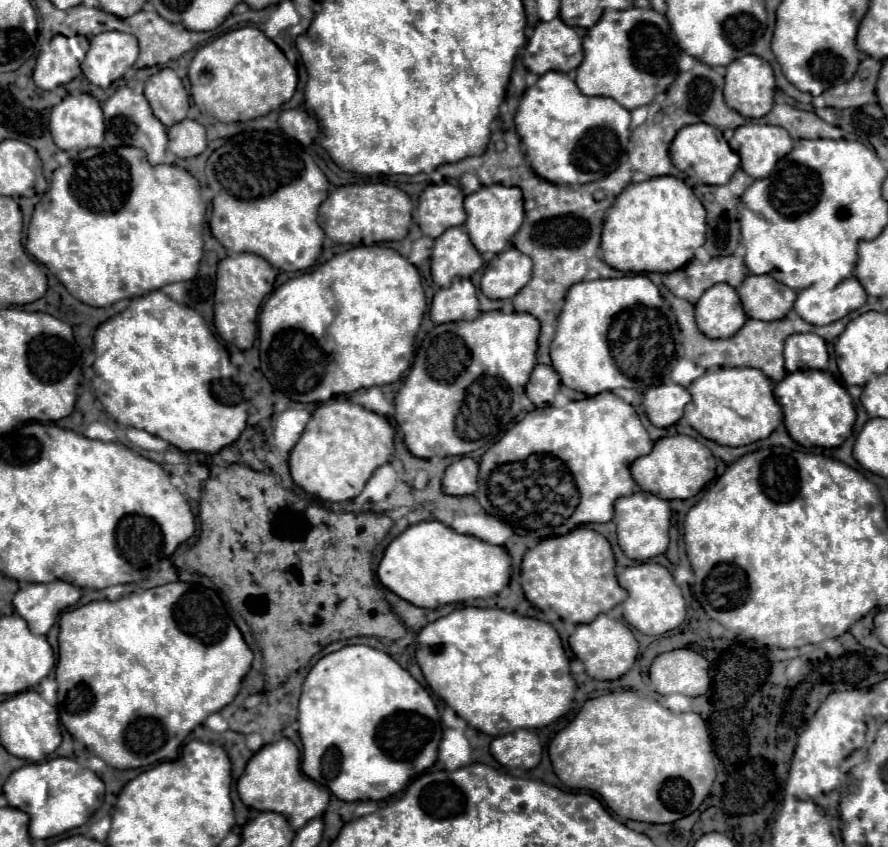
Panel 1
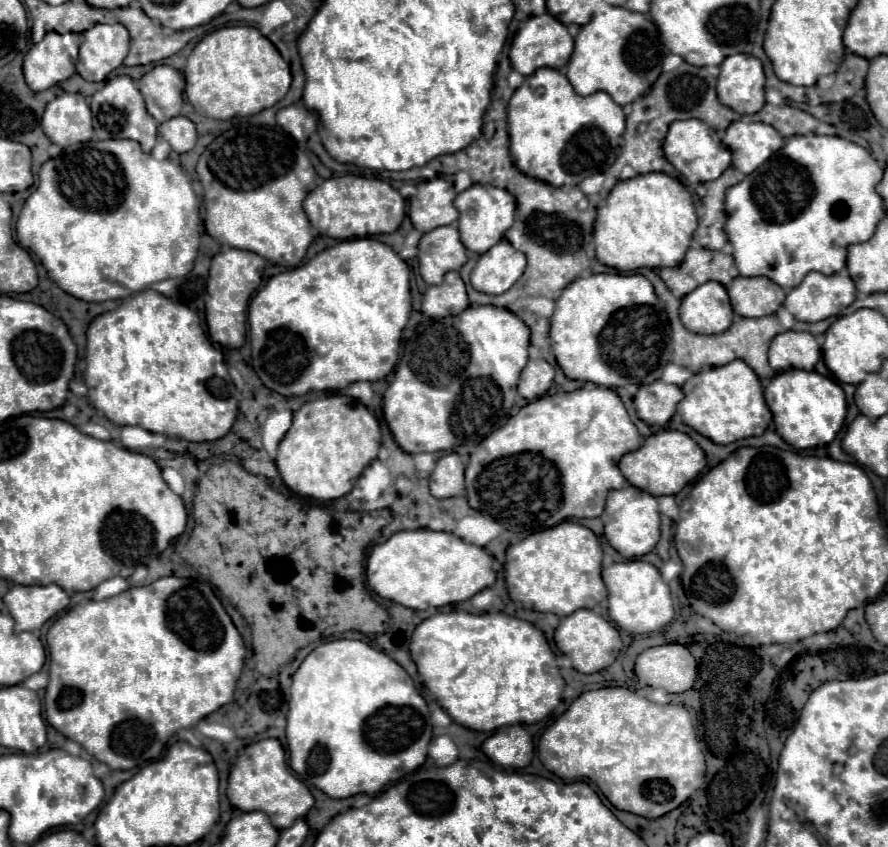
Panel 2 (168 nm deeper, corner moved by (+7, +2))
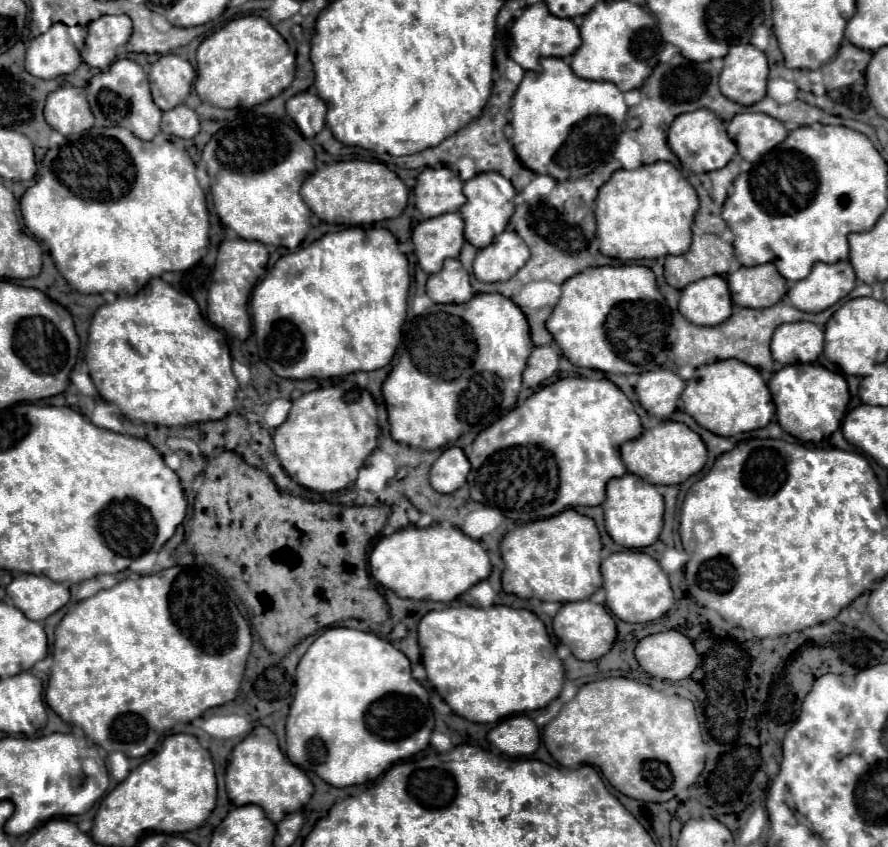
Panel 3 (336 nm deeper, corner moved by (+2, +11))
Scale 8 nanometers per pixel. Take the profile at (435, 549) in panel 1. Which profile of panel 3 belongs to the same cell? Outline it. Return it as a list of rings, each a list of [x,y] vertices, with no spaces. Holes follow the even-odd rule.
[[[434,523],[430,527],[406,527],[382,537],[370,553],[372,577],[398,597],[424,601],[454,601],[472,585],[488,579],[492,571],[486,549],[458,527]]]

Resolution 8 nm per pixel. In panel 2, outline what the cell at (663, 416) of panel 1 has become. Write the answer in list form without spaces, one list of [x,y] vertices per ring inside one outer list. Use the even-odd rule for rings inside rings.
[[[655,380],[653,384],[639,388],[639,392],[635,394],[635,408],[645,424],[665,428],[675,414],[677,402],[681,398],[683,392],[679,386]]]

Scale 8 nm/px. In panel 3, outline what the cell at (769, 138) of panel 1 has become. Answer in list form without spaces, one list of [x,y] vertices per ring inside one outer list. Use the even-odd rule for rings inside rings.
[[[740,113],[728,123],[728,135],[738,145],[740,157],[754,163],[782,143],[788,131],[766,113]]]

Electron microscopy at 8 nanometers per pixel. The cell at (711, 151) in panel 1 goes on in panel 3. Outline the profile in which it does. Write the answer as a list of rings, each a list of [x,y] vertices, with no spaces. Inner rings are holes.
[[[692,111],[686,115],[678,115],[668,129],[668,145],[680,159],[684,167],[690,167],[694,173],[708,173],[722,169],[736,153],[736,143],[728,137],[722,119],[718,119],[712,111]]]

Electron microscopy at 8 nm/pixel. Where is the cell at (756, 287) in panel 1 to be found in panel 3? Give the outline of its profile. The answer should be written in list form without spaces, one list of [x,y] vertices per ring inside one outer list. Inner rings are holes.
[[[774,263],[740,267],[728,275],[732,301],[740,307],[772,307],[788,293],[788,281],[778,273]]]

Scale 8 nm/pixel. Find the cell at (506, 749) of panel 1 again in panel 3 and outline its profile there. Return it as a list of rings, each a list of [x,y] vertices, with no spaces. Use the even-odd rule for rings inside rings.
[[[512,715],[490,729],[488,741],[508,757],[526,757],[538,749],[540,733],[530,717]]]

